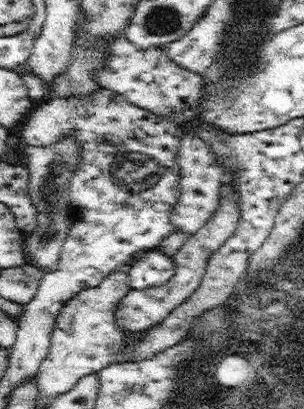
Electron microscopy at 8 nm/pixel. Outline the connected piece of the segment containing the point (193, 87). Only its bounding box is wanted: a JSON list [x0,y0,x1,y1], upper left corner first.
[95,29,203,119]

